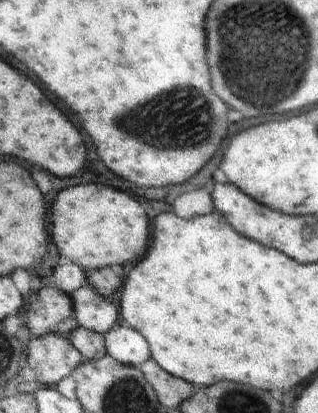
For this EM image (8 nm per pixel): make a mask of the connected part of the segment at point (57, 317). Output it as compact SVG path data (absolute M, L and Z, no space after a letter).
M49 284L36 288L33 299L26 305L24 324L32 336L49 333L67 336L77 326L73 300L64 291Z

